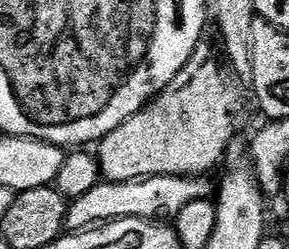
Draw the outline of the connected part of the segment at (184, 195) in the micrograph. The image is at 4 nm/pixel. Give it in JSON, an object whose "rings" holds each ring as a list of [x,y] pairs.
{"rings":[[[162,175],[124,183],[100,181],[96,187],[89,189],[89,193],[85,193],[85,197],[70,200],[66,230],[71,233],[85,231],[104,223],[112,223],[114,219],[178,220],[185,205],[193,205],[193,201],[198,199],[212,198],[213,183],[211,187],[209,180],[207,177]]]}

